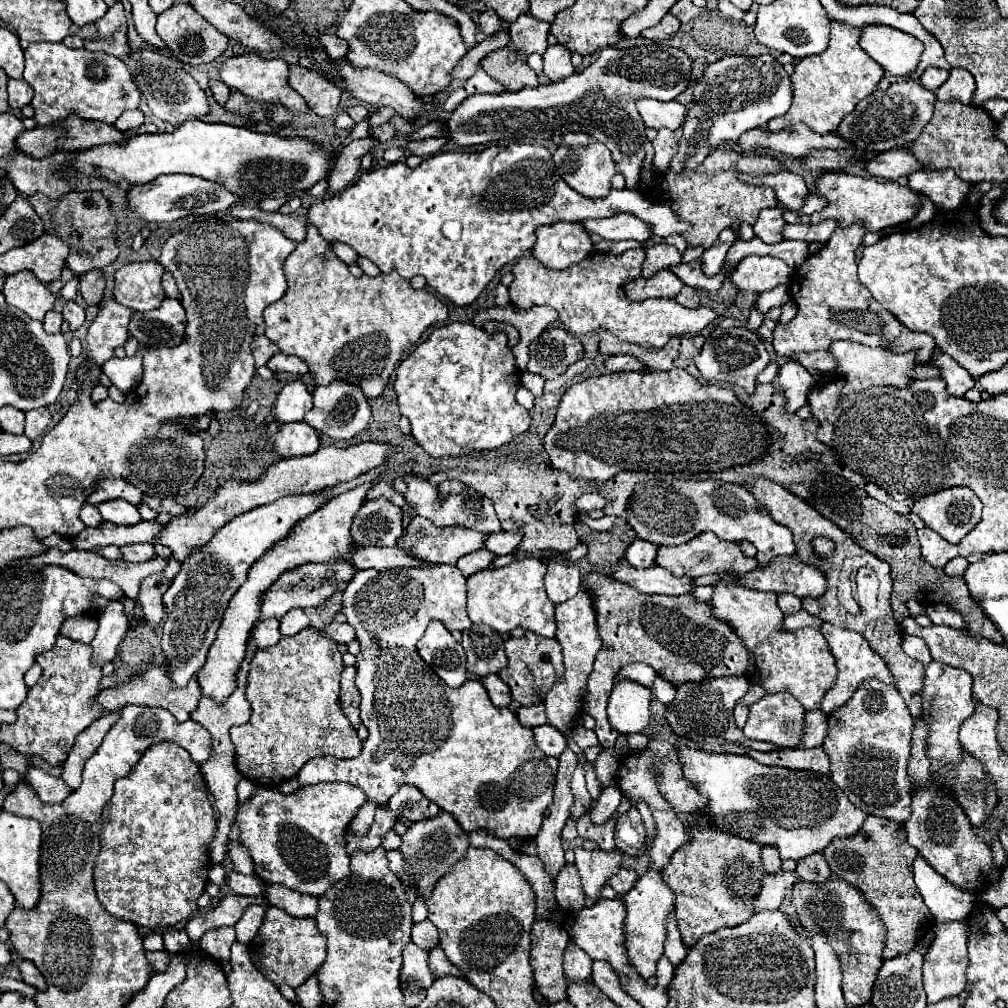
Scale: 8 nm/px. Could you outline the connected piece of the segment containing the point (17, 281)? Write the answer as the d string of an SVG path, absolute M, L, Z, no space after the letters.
M19 271L5 277L3 295L9 305L39 321L45 317L47 311L53 309L55 303L55 295L31 271Z

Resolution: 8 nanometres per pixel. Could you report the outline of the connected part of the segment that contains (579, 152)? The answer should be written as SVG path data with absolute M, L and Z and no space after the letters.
M593 141L587 147L559 145L553 161L567 185L583 197L607 197L611 191L611 177L617 173L617 167L603 143Z

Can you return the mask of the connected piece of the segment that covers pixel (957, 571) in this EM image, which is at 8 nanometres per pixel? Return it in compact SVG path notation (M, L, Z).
M951 559L947 565L945 565L945 575L953 577L953 575L963 575L965 569L967 569L967 559Z

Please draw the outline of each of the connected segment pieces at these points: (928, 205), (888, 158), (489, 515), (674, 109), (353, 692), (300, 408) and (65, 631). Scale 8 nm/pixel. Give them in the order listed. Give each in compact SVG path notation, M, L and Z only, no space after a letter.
M923 195L923 197L921 197L921 207L919 207L919 211L915 213L915 217L913 217L907 225L901 225L901 227L905 227L905 229L915 229L915 227L931 221L933 215L935 215L935 205L929 201L929 197Z
M895 149L895 151L879 153L865 165L865 171L871 177L885 179L885 181L897 181L901 175L911 175L919 169L923 169L923 163L919 163L919 159L911 155L909 149Z
M407 475L405 477L405 483L407 483L407 491L405 491L405 501L407 505L403 507L403 513L411 513L411 517L425 517L429 519L435 527L449 527L449 525L461 525L461 527L467 527L467 529L475 529L475 531L481 531L485 535L489 533L499 533L501 531L501 525L499 525L499 519L495 515L495 509L491 505L491 501L487 497L483 497L479 491L473 491L473 489L465 489L463 493L459 495L447 495L443 501L439 497L439 489L435 485L431 485L427 479L421 479L417 475Z
M641 99L637 101L637 109L645 121L647 127L651 129L679 129L685 121L685 105L677 101L653 101L653 99Z
M345 667L341 673L341 709L347 715L347 719L351 721L353 727L357 727L361 723L359 719L359 691L355 687L355 667Z
M301 381L287 383L275 401L275 415L283 423L303 421L303 415L313 407L311 395Z
M89 615L67 619L61 627L61 635L67 635L69 639L77 639L83 643L91 643L95 631L97 631L97 619Z

